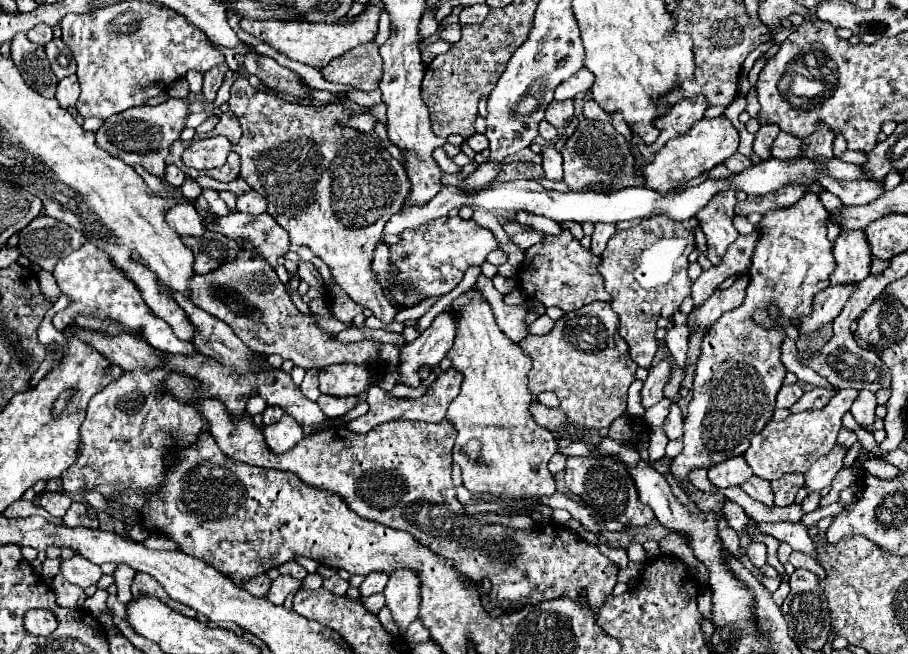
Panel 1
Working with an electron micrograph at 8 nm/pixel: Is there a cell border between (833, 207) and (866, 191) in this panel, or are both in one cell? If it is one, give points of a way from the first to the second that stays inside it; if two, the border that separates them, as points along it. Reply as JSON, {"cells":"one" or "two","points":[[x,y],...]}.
{"cells":"two","points":[[825,191],[832,192],[835,196],[838,196],[841,199],[841,202],[844,204],[844,206]]}

